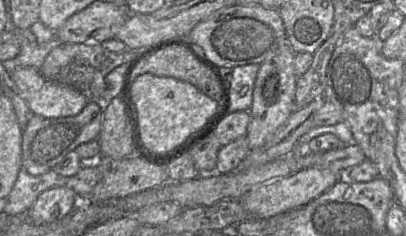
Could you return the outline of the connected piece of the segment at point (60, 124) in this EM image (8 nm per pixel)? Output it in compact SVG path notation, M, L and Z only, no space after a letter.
M92 101L74 116L45 118L32 115L22 130L22 168L34 176L53 169L70 151L83 143L98 139L102 118L102 108Z

